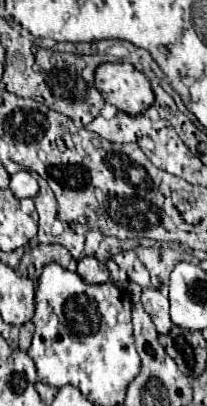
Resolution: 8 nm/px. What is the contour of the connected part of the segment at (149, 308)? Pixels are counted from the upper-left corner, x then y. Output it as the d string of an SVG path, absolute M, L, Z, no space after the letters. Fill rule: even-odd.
M143 289L141 305L149 313L153 325L159 333L169 333L173 323L169 319L169 299L159 289Z

